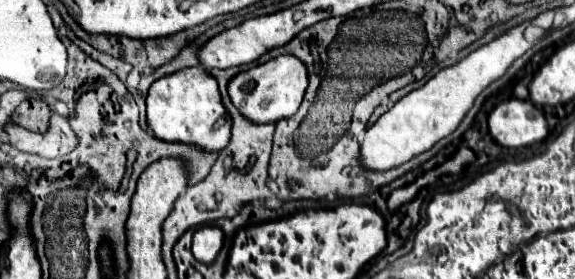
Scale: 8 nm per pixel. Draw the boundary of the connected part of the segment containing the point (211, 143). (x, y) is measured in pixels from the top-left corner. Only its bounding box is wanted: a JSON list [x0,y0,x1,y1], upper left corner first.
[146,67,230,153]

